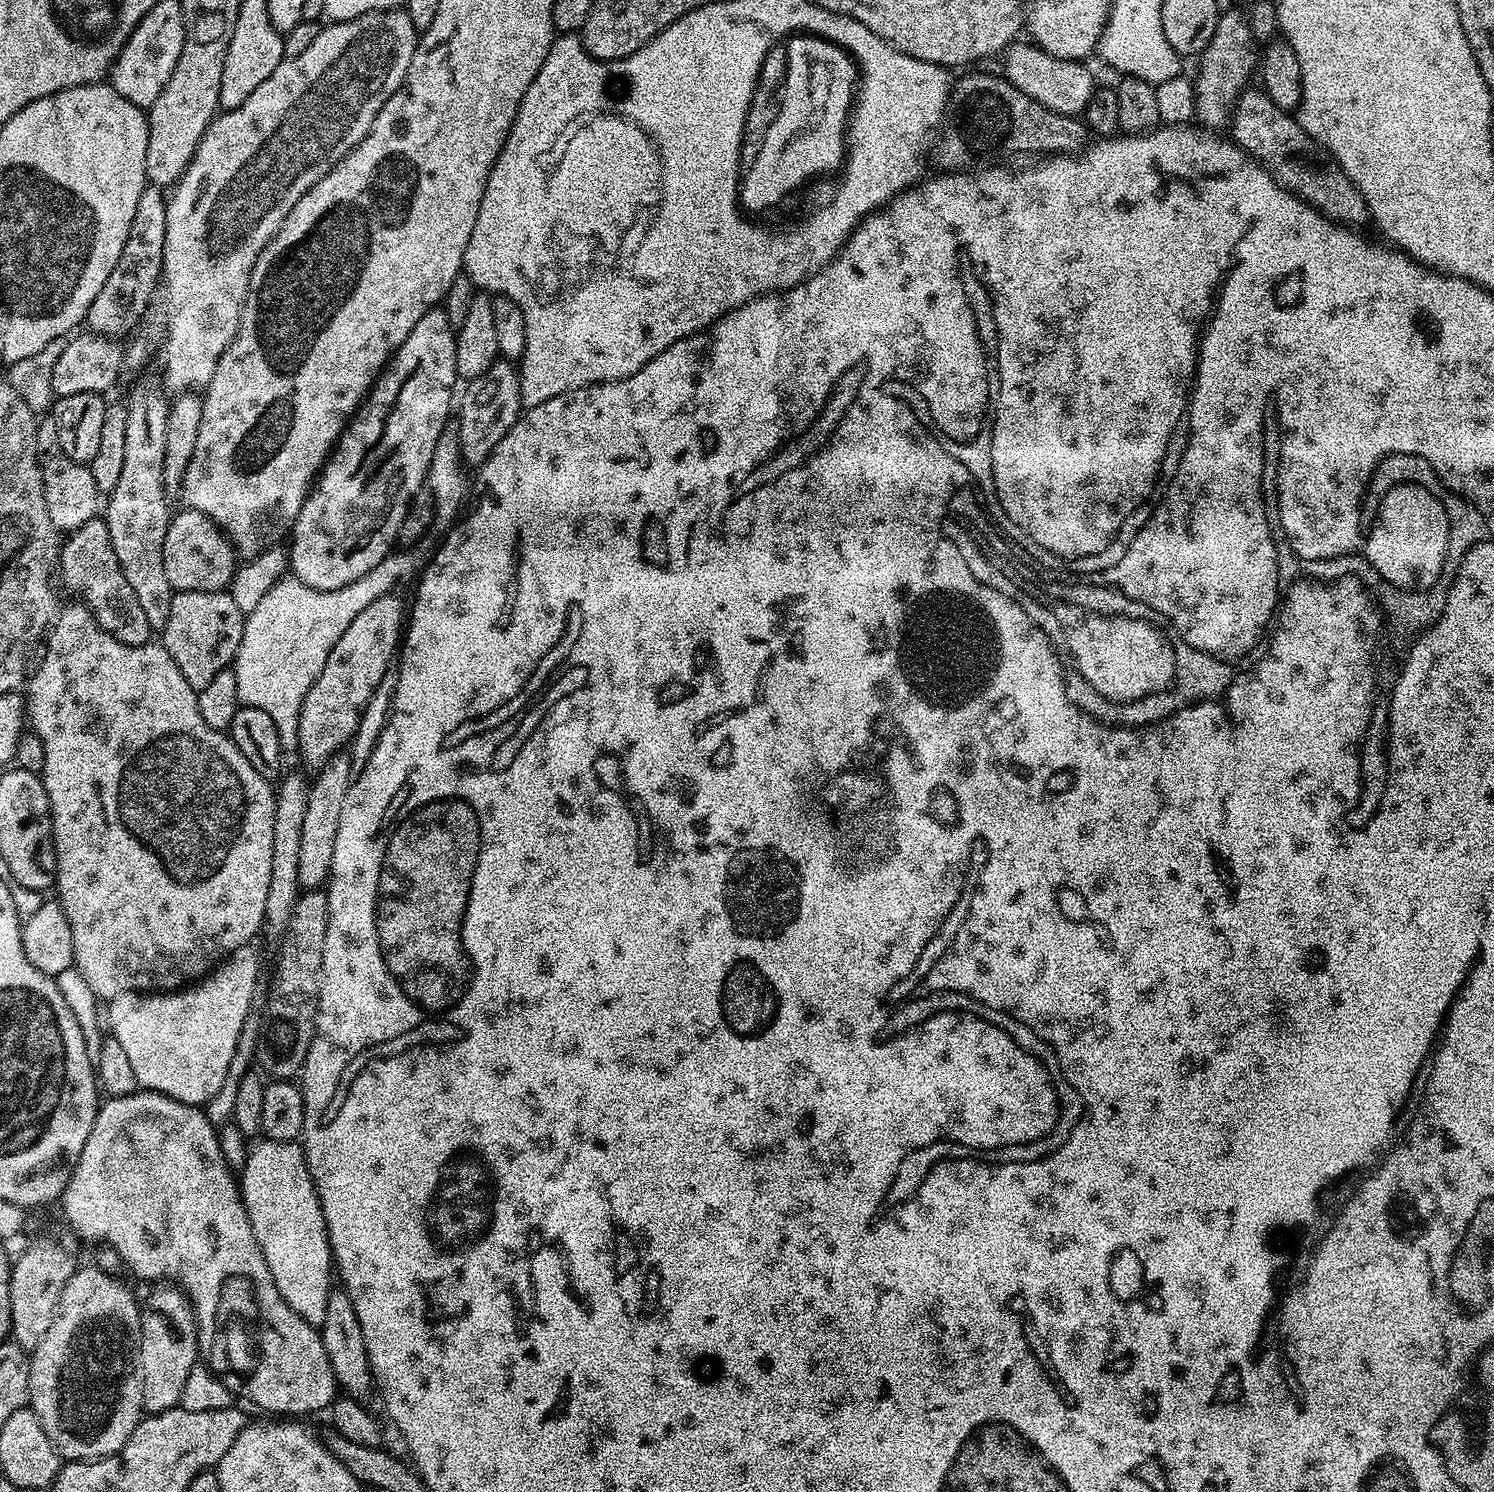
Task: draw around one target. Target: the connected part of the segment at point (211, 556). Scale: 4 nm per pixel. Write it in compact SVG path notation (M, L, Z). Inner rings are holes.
M185 507L184 512L177 511L166 530L164 539L164 565L166 578L176 592L222 592L229 587L232 576L238 567L238 553L232 546L232 541L217 524L206 514Z

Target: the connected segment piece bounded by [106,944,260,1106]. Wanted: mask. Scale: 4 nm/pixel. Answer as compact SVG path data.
M243 944L238 950L231 952L227 958L220 961L207 976L195 981L191 986L185 986L179 990L157 990L151 994L146 992L127 992L118 994L113 1000L106 1004L106 1024L112 1027L111 1035L118 1040L122 1050L126 1050L126 1055L130 1060L131 1069L141 1089L150 1092L161 1092L178 1102L204 1106L208 1100L214 1098L218 1090L222 1087L222 1082L226 1079L226 1072L230 1067L230 1060L234 1057L235 1047L238 1046L239 1035L242 1034L243 1022L249 1011L254 1008L252 999L256 996L256 983L260 980L260 958L255 952L252 944Z

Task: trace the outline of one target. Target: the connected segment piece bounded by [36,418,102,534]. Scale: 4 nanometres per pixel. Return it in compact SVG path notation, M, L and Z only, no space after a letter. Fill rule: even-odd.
M51 418L41 419L37 423L36 453L42 470L46 511L50 513L50 522L54 522L57 533L71 534L86 522L97 519L102 493L94 482L92 469L87 464L74 462L74 458L66 458L62 446L58 446L58 426L54 426Z

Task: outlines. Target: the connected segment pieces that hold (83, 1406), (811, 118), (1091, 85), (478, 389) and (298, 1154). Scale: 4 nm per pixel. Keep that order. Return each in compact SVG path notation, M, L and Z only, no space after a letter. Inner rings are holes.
M95 1266L77 1267L62 1290L50 1330L30 1352L32 1413L42 1422L46 1438L68 1462L113 1456L126 1446L126 1438L134 1434L142 1419L144 1403L133 1368L142 1308L138 1296L136 1300L122 1280Z
M793 34L783 42L773 46L768 55L764 57L764 64L760 68L760 78L756 81L756 95L754 97L755 107L772 108L772 121L764 128L764 137L760 140L760 149L756 152L756 157L752 160L752 165L747 165L742 179L738 185L738 204L745 213L764 212L767 208L772 208L775 204L780 204L791 192L796 192L807 180L812 180L815 176L824 176L827 172L832 172L841 167L846 159L846 125L850 119L850 109L854 104L854 93L858 88L858 69L851 56L836 44L811 34Z
M1022 40L1010 44L1005 49L1005 58L1005 79L1027 97L1034 98L1040 105L1054 110L1055 113L1063 116L1081 115L1094 95L1096 82L1081 61L1056 59L1037 48L1035 44L1031 42L1024 44Z
M498 358L478 378L467 385L464 397L459 397L460 424L455 425L460 439L460 454L465 465L479 466L488 463L488 455L496 449L498 442L508 438L508 433L515 429L522 416L520 399L520 373L517 365L511 360Z
M264 1138L256 1143L249 1147L245 1166L238 1173L240 1196L244 1199L254 1238L258 1238L278 1294L286 1298L294 1314L318 1326L326 1318L326 1302L334 1290L334 1261L322 1206L303 1147L294 1140Z

